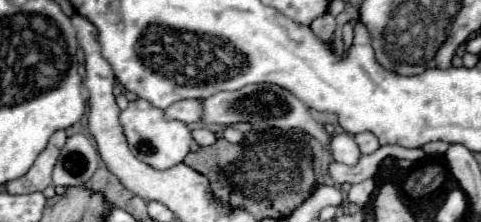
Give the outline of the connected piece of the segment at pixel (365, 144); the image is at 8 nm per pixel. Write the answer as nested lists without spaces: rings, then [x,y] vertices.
[[[370,131],[358,133],[358,135],[354,135],[354,137],[356,137],[356,143],[358,143],[358,147],[360,147],[360,153],[374,153],[374,151],[380,147],[376,135],[370,133]]]

